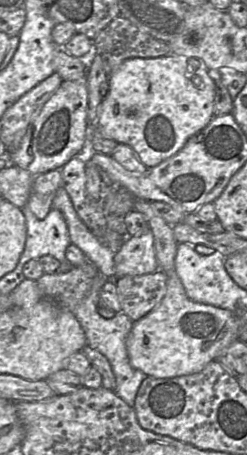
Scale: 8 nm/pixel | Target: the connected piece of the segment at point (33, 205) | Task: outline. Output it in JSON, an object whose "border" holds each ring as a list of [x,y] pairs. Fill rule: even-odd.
{"border":[[[58,169],[34,177],[27,206],[38,219],[42,220],[48,215],[55,194],[61,187],[63,187],[63,178]]]}

